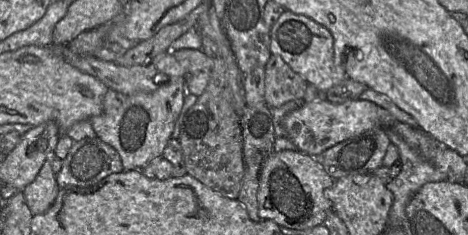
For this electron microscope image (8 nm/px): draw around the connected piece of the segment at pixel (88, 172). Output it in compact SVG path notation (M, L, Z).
M96 136L72 144L56 174L56 182L60 189L90 187L113 173L123 171L119 153Z

